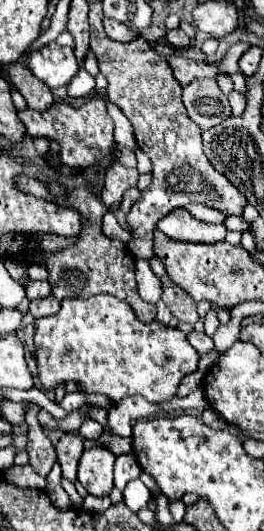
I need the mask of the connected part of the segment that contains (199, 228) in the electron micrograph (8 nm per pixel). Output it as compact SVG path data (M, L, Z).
M173 209L169 215L165 215L157 227L175 241L189 241L189 243L215 243L225 239L225 225L213 225L203 223L189 215L185 209Z

